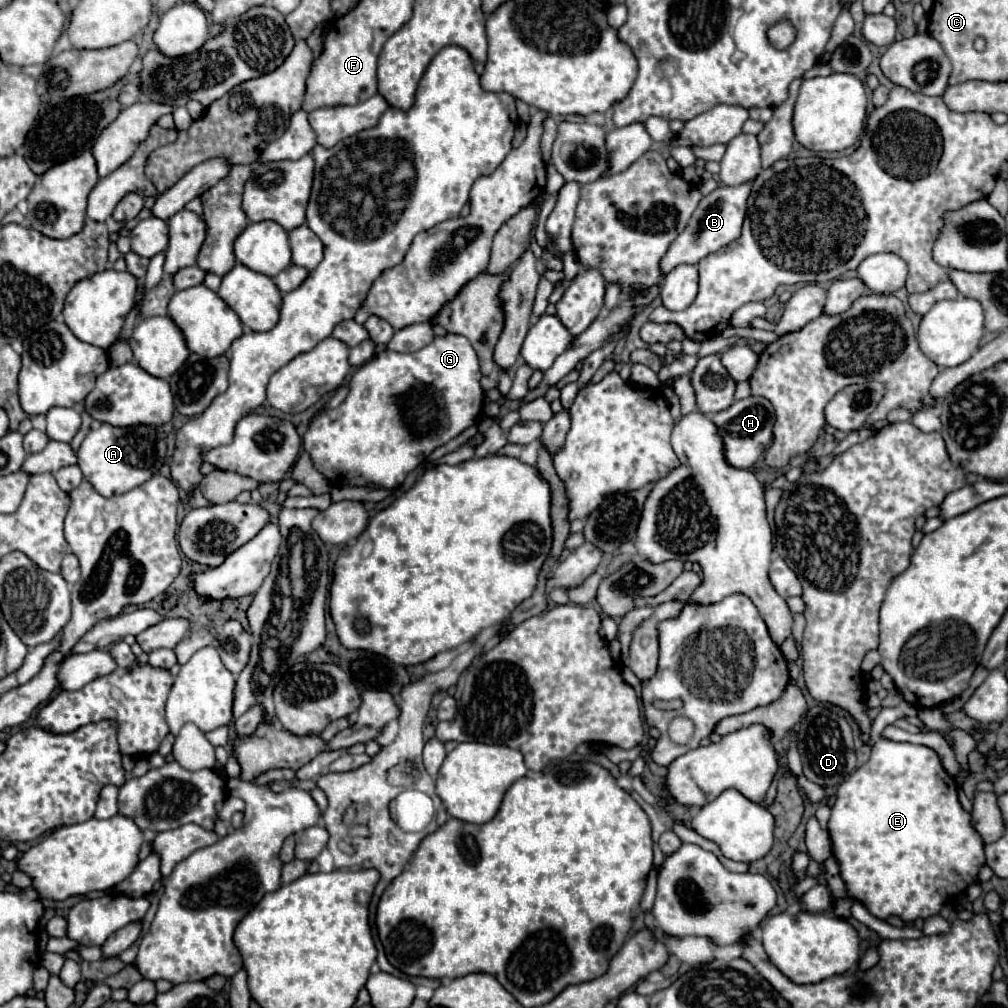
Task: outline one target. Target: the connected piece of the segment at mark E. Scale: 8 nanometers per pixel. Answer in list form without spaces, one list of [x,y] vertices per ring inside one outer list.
[[[880,737],[870,753],[870,759],[856,769],[836,791],[836,803],[832,805],[832,817],[828,823],[828,833],[832,839],[832,851],[834,857],[840,863],[840,875],[846,883],[846,891],[850,897],[858,899],[872,915],[878,919],[888,919],[890,915],[898,915],[902,921],[916,921],[916,919],[926,919],[930,915],[936,915],[938,909],[946,903],[946,899],[960,895],[968,885],[978,881],[978,871],[984,865],[984,843],[980,843],[980,837],[976,831],[972,831],[970,823],[970,813],[966,813],[960,803],[958,803],[958,793],[956,793],[956,783],[954,779],[944,771],[938,755],[924,745],[912,745],[912,743],[896,743],[890,739]]]

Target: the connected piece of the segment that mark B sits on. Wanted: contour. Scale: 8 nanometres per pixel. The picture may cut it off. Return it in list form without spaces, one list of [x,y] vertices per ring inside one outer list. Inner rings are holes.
[[[742,183],[736,187],[718,187],[716,191],[712,191],[710,195],[706,195],[698,209],[694,211],[688,227],[678,235],[678,239],[672,243],[672,247],[668,249],[668,253],[664,255],[664,259],[660,261],[660,267],[664,273],[672,271],[676,265],[680,263],[698,263],[700,259],[704,259],[706,255],[710,255],[712,251],[718,251],[720,247],[726,247],[728,243],[736,241],[740,237],[740,229],[742,229],[742,221],[746,215],[746,201],[750,195],[752,183]]]

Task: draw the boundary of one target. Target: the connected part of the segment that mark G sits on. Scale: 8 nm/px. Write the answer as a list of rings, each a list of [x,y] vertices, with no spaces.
[[[446,335],[446,337],[436,337],[428,347],[420,349],[420,351],[414,351],[414,353],[396,353],[396,351],[382,351],[378,353],[374,359],[370,359],[368,363],[364,363],[350,379],[350,393],[348,397],[344,399],[344,403],[332,411],[318,411],[304,435],[304,451],[310,455],[314,467],[318,473],[322,473],[332,485],[336,487],[342,487],[342,485],[350,485],[350,487],[382,487],[382,489],[394,489],[398,487],[406,475],[410,471],[414,471],[436,447],[440,445],[446,445],[450,439],[458,437],[464,429],[468,429],[470,425],[476,423],[478,419],[478,413],[482,409],[482,387],[480,387],[480,379],[482,379],[482,373],[480,373],[480,365],[478,365],[478,357],[476,357],[476,351],[472,349],[472,345],[468,343],[468,339],[464,339],[462,335]]]

